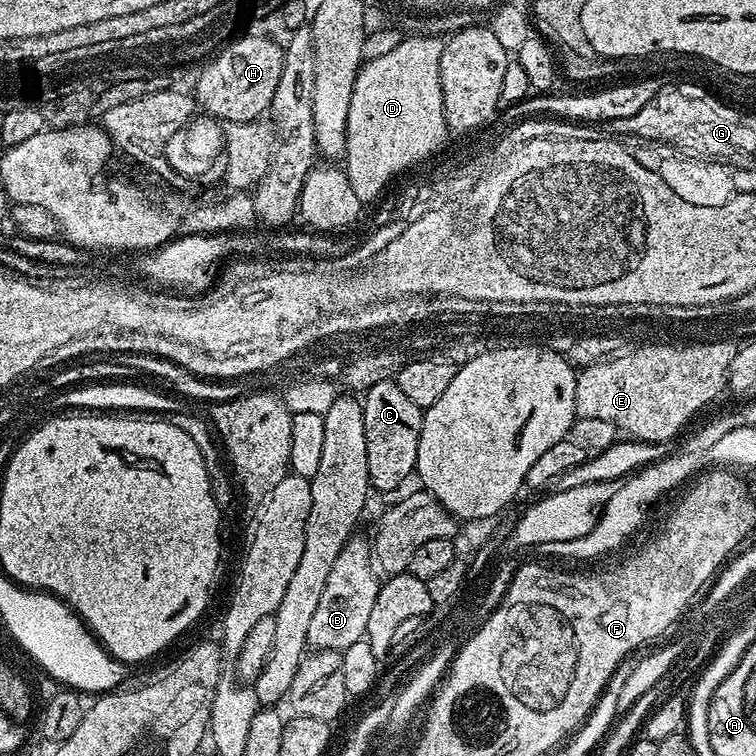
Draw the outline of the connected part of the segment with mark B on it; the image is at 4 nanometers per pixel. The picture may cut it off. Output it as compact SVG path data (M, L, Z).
M360 534L353 535L334 561L330 578L326 578L326 586L322 590L322 598L314 609L314 618L310 618L308 648L316 652L343 653L344 649L354 646L354 642L365 639L366 622L374 606L374 598L378 598L381 583L374 567L371 543L367 539L364 541Z

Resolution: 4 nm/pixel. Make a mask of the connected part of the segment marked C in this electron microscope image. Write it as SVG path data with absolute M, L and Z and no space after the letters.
M395 379L378 382L363 393L366 422L366 466L368 483L380 492L392 492L416 471L418 438L422 434L424 413L410 402L396 385Z

